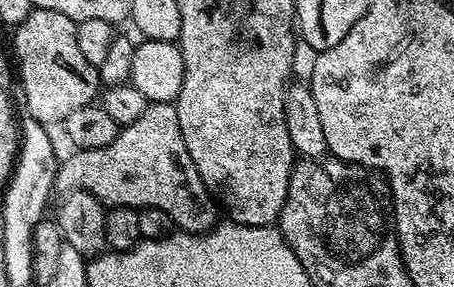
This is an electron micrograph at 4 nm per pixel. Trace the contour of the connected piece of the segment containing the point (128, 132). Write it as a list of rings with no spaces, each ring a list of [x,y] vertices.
[[[168,101],[147,104],[131,125],[119,128],[108,147],[80,149],[71,154],[58,166],[59,190],[83,189],[107,207],[127,205],[136,210],[160,207],[183,233],[207,233],[219,224],[219,206],[200,179],[188,147],[184,147],[177,104]]]

